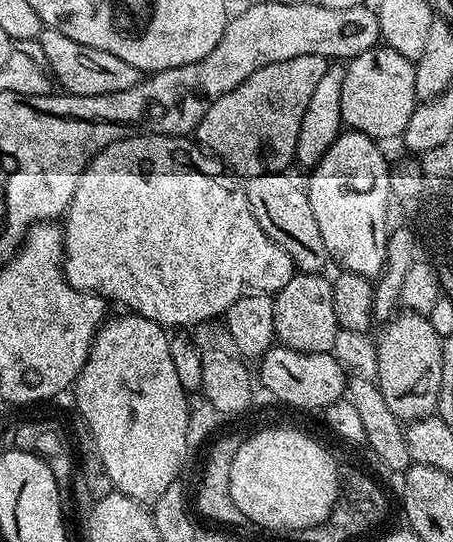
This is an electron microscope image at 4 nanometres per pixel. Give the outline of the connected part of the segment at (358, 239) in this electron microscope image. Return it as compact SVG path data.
M356 130L340 132L333 140L319 162L310 171L311 179L306 179L305 189L309 196L309 204L313 208L313 220L317 220L317 228L321 228L321 236L325 240L328 259L339 268L353 272L357 276L365 276L372 280L383 273L383 265L387 259L387 205L391 206L393 197L390 190L392 167L385 156L378 151L376 139Z

